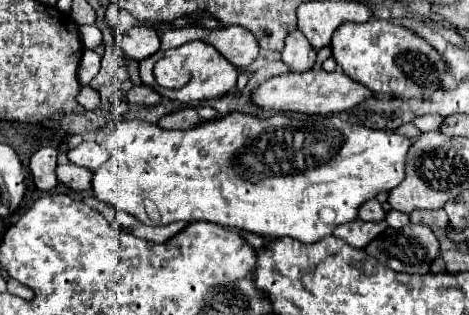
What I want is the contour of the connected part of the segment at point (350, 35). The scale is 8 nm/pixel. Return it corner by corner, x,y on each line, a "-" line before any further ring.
370,19
358,25
340,25
332,35
332,57
352,81
358,81
372,93
390,93
402,101
412,97
430,99
442,89
442,77
448,73
442,53
410,29
392,25
384,19

